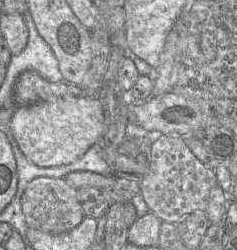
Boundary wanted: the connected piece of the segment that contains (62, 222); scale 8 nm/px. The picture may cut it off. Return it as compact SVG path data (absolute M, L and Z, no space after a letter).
M39 176L31 180L21 198L22 212L27 227L50 234L62 234L79 226L85 218L78 198L78 189L68 184L65 178Z

